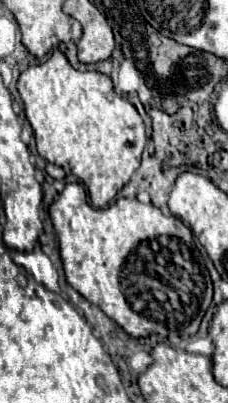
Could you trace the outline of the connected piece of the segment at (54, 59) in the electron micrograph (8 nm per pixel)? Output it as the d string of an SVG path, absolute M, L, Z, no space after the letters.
M55 50L47 62L21 72L17 90L33 126L39 154L77 176L89 188L95 208L107 206L141 164L147 138L137 108L115 94L109 76L75 70L61 50Z

